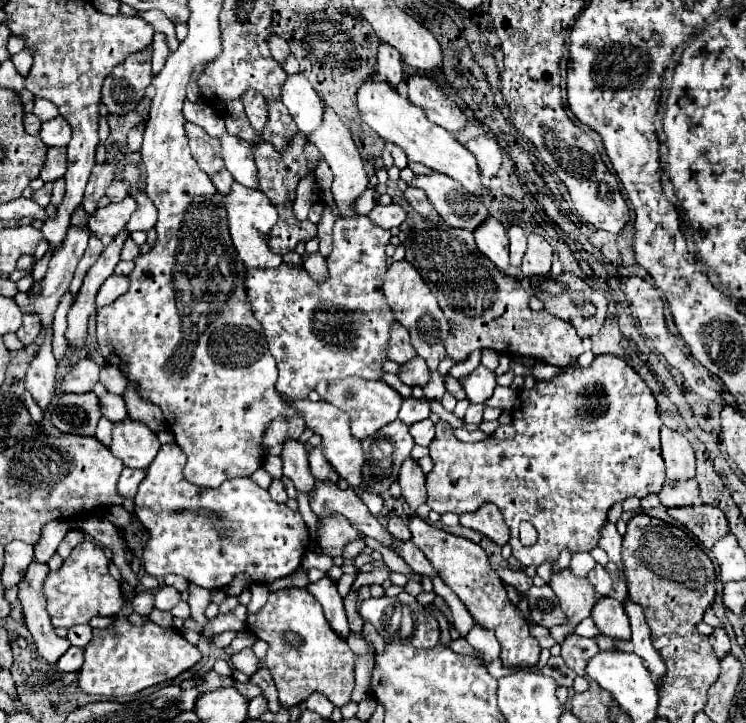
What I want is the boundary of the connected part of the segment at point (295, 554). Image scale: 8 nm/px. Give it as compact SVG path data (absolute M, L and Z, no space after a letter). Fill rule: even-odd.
M163 444L159 454L155 456L153 464L147 468L147 478L143 480L143 484L139 486L139 494L135 496L135 516L141 520L141 524L145 526L147 534L149 534L149 540L143 548L143 568L149 576L155 576L155 578L163 578L167 574L179 574L183 578L187 578L189 582L197 584L197 586L203 586L203 588L225 588L233 578L235 574L249 574L253 578L253 582L273 582L277 578L283 578L283 576L289 576L293 574L299 566L301 566L301 560L303 560L303 554L307 552L307 546L311 542L309 538L309 532L307 532L307 526L301 518L299 512L287 508L285 504L277 504L271 500L269 492L259 488L257 484L253 484L253 480L249 478L239 478L239 480L227 480L223 482L219 488L199 488L191 482L187 482L183 478L183 464L185 464L185 456L183 456L183 450L177 446L177 444Z

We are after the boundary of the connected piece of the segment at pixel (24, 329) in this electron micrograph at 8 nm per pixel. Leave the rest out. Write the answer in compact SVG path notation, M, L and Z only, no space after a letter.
M23 314L23 326L17 330L17 338L29 346L41 332L41 324L39 324L39 316L33 316L33 314Z

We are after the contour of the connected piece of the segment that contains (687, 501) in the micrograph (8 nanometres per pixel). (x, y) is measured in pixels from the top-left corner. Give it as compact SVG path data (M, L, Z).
M695 480L665 482L663 488L661 488L661 492L659 492L659 500L667 508L699 504L701 502L701 498L699 498L699 486L695 484Z

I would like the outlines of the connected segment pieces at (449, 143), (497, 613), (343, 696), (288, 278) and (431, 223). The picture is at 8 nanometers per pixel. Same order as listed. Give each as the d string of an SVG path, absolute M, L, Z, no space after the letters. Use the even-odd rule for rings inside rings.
M379 80L365 82L359 88L357 102L359 102L359 112L361 112L363 122L367 126L371 126L383 140L397 144L407 154L409 162L421 162L439 174L451 176L467 192L471 192L475 196L477 194L483 196L487 192L487 188L481 186L481 176L479 176L475 156L465 146L461 146L455 138L451 138L451 134L447 130L429 122L421 108L413 106L407 98L401 98L389 84L379 82Z
M409 516L407 522L411 530L411 540L415 546L427 556L427 560L433 564L435 570L439 570L443 582L463 600L471 616L475 618L477 624L483 628L489 628L497 634L497 640L501 644L501 662L507 668L531 668L539 662L539 644L537 640L529 634L529 624L519 616L517 608L509 602L505 586L501 578L495 574L495 570L489 566L485 550L465 538L453 536L441 528L429 526L425 520L419 516Z
M307 588L271 592L267 604L259 612L249 614L249 630L269 644L265 660L283 706L303 704L315 690L325 692L335 706L351 702L351 690L355 686L355 654L349 650L347 642L331 630L321 604L307 592Z
M367 216L337 218L333 226L333 252L327 258L329 280L323 284L315 284L303 268L289 264L281 264L281 268L275 270L245 268L247 300L255 318L261 322L271 354L277 360L277 392L281 392L289 400L299 400L307 398L307 394L317 386L319 380L331 382L347 376L359 376L365 380L381 378L381 362L385 360L383 352L387 348L391 324L395 322L381 288L383 274L387 270L385 246L389 244L389 238L389 230L379 228Z
M421 220L411 228L405 250L405 260L423 276L449 320L445 350L455 362L465 362L473 350L491 348L505 350L507 354L535 356L553 366L567 366L583 352L575 328L545 310L533 312L521 282L505 276L477 250L473 232L451 228L443 220Z

